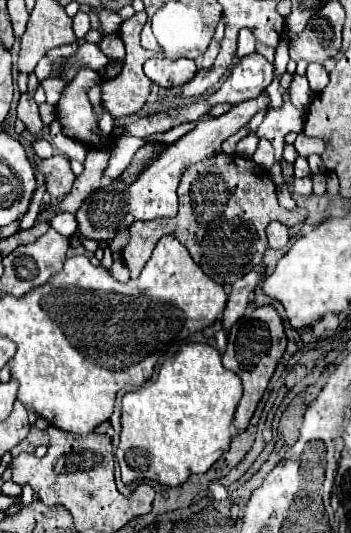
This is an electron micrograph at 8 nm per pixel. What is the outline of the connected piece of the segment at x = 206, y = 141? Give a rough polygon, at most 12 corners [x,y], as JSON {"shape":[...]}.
{"shape":[[267,92],[203,118],[131,186],[97,188],[81,236],[113,240],[135,220],[173,218],[183,170],[239,132]]}

